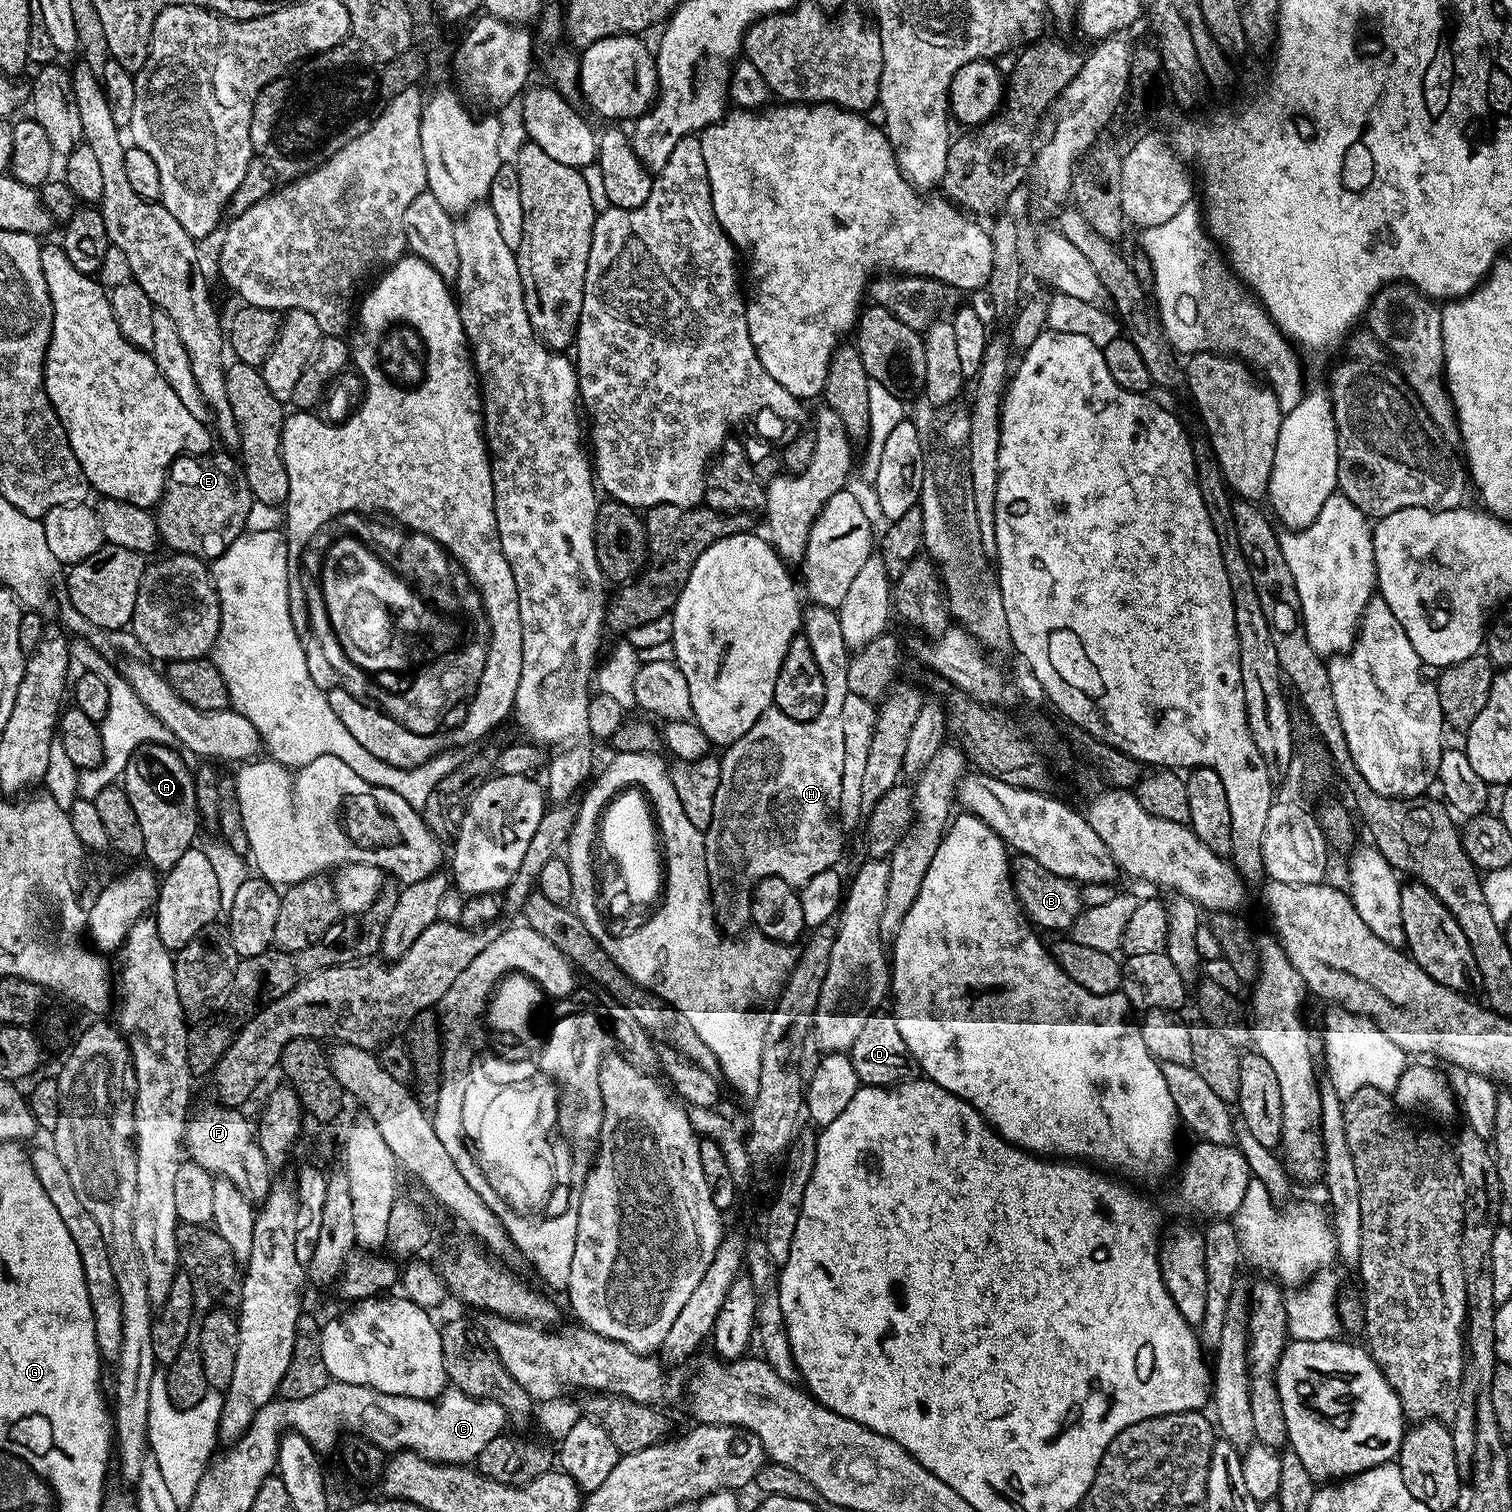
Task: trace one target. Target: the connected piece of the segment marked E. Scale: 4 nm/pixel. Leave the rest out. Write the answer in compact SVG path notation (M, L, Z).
M213 450L207 454L177 456L168 468L164 493L154 509L163 547L176 554L198 556L211 562L244 535L253 503L235 455Z

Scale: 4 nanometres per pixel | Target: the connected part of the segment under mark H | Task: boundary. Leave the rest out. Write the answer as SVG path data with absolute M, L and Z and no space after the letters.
M812 606L809 612L805 611L802 616L802 634L809 640L809 646L814 652L814 660L821 670L822 678L825 680L825 698L822 702L821 712L812 721L802 722L795 721L780 712L779 708L773 706L762 713L758 718L758 722L754 722L754 726L750 726L750 730L746 730L746 734L742 734L742 738L738 738L734 743L727 745L723 749L724 756L721 755L719 757L721 780L718 782L718 790L714 794L712 820L709 822L708 827L703 829L703 834L704 849L706 850L706 870L710 878L710 890L712 891L712 911L716 917L717 924L728 934L740 934L749 927L752 919L752 889L762 878L777 876L788 884L802 886L806 882L810 882L810 878L814 878L814 874L822 874L835 869L837 867L836 863L840 860L840 855L844 852L843 834L845 835L845 833L836 819L840 810L840 795L842 794L842 766L846 758L846 742L842 742L842 706L845 704L849 693L846 670L850 659L850 649L846 646L846 640L842 638L840 617L831 608Z

